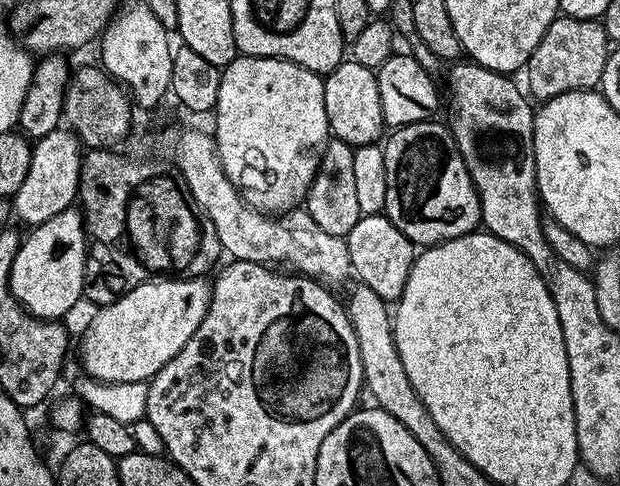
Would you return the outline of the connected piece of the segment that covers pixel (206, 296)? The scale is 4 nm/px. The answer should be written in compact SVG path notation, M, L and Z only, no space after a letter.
M204 277L199 279L151 279L149 283L143 283L130 289L130 293L126 293L121 299L116 299L99 308L95 312L97 315L89 321L88 328L85 329L84 336L80 339L80 363L84 366L83 374L87 378L97 379L103 383L148 383L155 375L160 374L162 365L166 365L166 361L174 358L178 349L182 349L182 345L186 345L186 341L190 341L190 337L194 337L194 329L198 329L198 325L202 325L202 317L206 317L210 304L212 304L212 289L209 280Z

